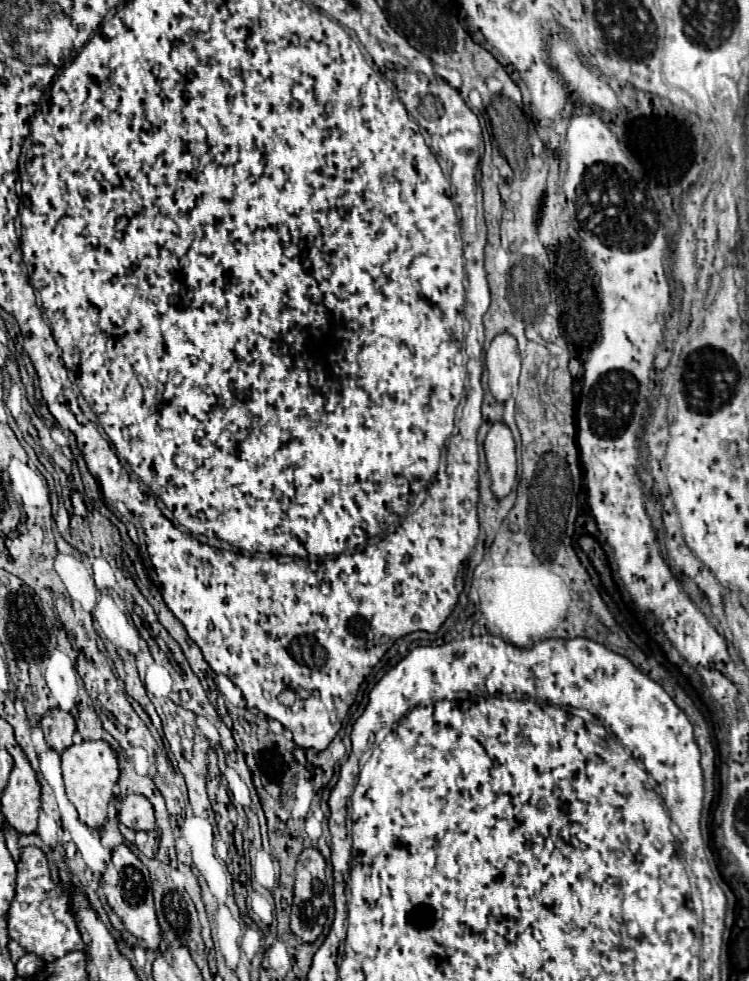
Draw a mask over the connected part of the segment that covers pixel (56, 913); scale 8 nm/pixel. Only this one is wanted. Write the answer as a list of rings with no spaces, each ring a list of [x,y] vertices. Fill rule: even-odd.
[[[37,846],[21,848],[21,858],[17,862],[17,894],[9,910],[9,936],[21,944],[23,952],[33,952],[45,962],[73,950],[85,950],[75,914],[71,912],[71,892],[67,892],[59,880],[51,878],[47,856]]]

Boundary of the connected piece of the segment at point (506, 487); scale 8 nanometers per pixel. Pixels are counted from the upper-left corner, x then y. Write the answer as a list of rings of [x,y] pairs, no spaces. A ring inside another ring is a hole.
[[[497,422],[491,426],[485,438],[485,456],[493,482],[493,494],[503,498],[515,486],[515,440],[507,424]]]

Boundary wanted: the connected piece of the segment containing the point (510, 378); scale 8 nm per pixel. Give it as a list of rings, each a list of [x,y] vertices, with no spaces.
[[[509,332],[497,334],[489,350],[485,352],[485,364],[489,372],[491,394],[499,402],[505,402],[509,396],[513,396],[517,378],[519,378],[519,370],[521,370],[517,340]]]

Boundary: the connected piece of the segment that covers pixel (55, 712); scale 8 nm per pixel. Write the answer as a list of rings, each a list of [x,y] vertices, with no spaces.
[[[53,708],[43,714],[41,728],[45,732],[45,742],[57,750],[63,752],[73,744],[73,732],[75,732],[75,718],[69,712],[63,712],[61,708]]]

